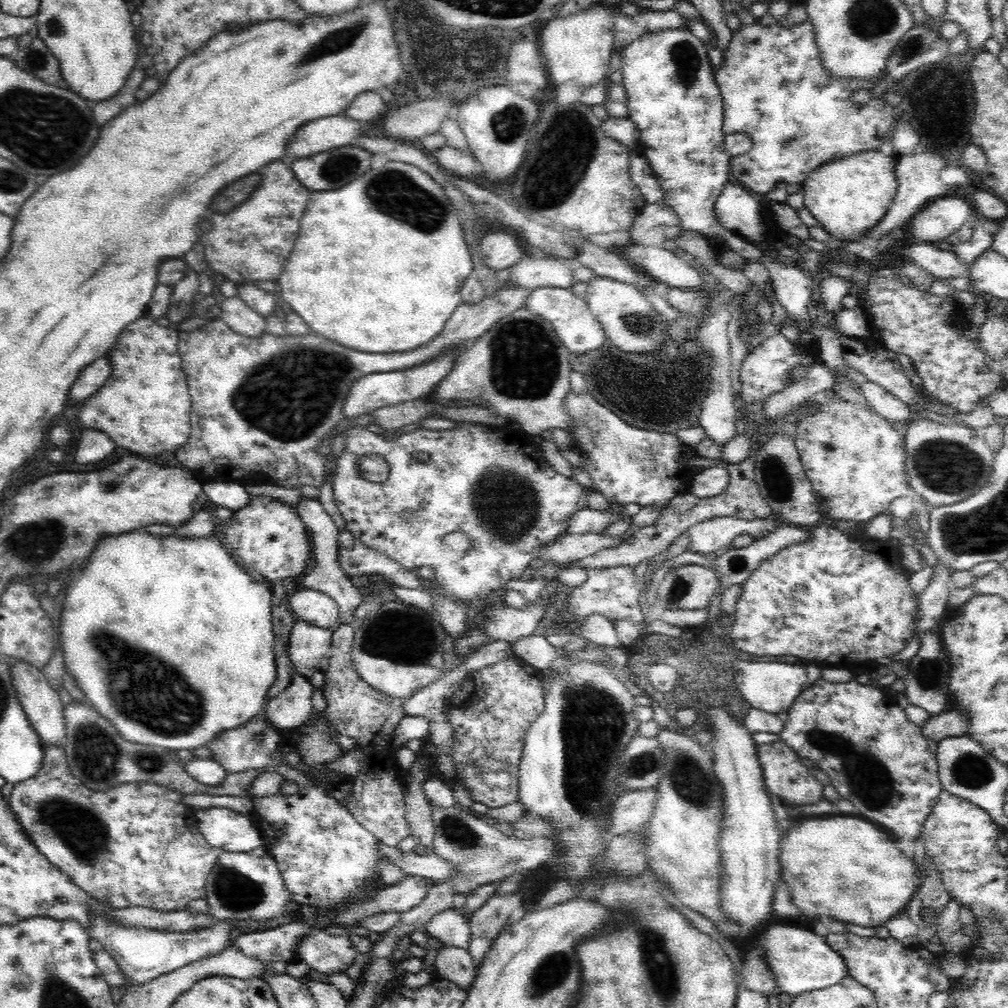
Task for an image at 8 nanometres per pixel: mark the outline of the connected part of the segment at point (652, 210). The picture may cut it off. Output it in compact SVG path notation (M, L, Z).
M657 202L647 204L644 207L642 214L638 214L634 219L633 226L628 230L629 241L637 241L646 231L653 227L666 226L675 229L680 226L680 218L670 205L664 202Z

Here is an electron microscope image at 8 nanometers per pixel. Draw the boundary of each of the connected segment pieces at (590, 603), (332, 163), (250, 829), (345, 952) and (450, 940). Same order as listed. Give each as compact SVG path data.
M618 566L607 567L606 569L590 569L588 580L582 586L571 589L568 594L568 610L576 619L584 619L590 614L602 614L612 621L629 620L630 622L642 625L640 632L649 628L645 624L644 612L638 601L642 590L642 580L635 576L636 567Z
M348 145L322 151L310 158L300 158L290 165L298 181L311 191L336 190L366 174L372 164L372 153Z
M209 807L195 811L198 831L205 837L210 846L228 852L250 853L256 847L264 845L261 831L250 816L242 816L238 812L224 807Z
M317 930L304 936L298 944L298 958L322 974L346 972L358 951L348 934L330 935Z
M454 907L434 914L422 930L445 946L456 946L456 948L464 948L464 950L470 948L471 925L469 918L458 914Z

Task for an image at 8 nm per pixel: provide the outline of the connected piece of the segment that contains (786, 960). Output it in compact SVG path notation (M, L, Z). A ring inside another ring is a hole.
M774 926L758 938L756 947L761 949L763 959L774 973L778 991L793 997L810 990L822 990L849 975L845 960L826 942L825 936L806 928Z

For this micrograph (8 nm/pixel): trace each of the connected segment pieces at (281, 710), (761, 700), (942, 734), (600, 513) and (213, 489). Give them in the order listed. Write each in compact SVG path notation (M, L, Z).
M296 669L292 673L292 682L274 699L269 699L266 721L270 721L280 732L289 734L300 726L312 714L312 696L315 687L300 675Z
M736 660L736 688L742 694L742 697L756 708L770 714L788 711L794 705L796 698L804 691L807 685L808 672L805 665L796 662L752 662L750 660Z
M950 707L938 716L930 716L922 727L922 734L924 738L938 742L952 736L966 735L969 724L967 712Z
M613 503L606 510L592 510L586 508L575 512L566 519L567 527L565 534L598 534L608 525L624 518L626 514L622 511L623 505Z
M212 481L212 484L202 484L202 491L214 504L232 511L240 510L251 495L245 485L236 481Z

